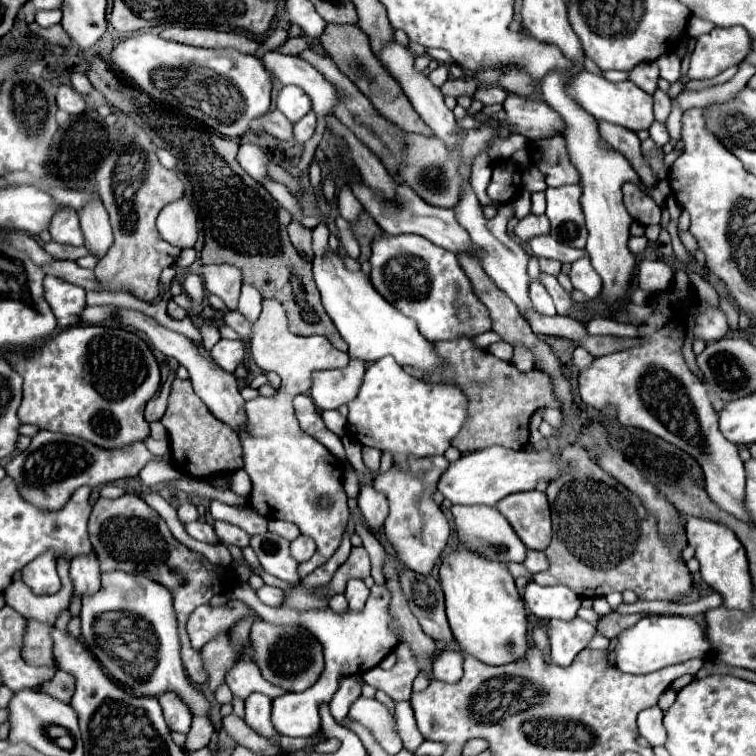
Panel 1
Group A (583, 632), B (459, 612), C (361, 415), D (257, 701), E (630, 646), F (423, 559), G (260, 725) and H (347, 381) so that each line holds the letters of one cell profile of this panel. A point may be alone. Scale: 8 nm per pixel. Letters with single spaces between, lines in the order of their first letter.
A
B
C
D G
E
F
H

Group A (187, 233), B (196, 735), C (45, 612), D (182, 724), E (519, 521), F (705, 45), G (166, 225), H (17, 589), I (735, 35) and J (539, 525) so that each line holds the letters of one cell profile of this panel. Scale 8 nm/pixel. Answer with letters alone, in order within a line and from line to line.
A G
B
C H
D
E J
F I

